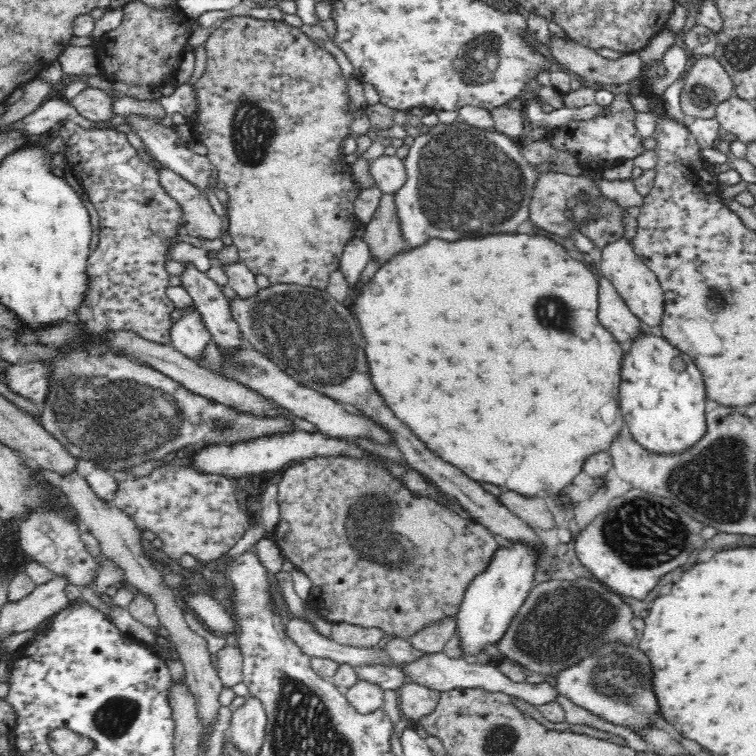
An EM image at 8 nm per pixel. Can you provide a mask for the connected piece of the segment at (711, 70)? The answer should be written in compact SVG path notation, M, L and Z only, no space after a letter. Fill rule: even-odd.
M713 56L694 57L680 94L687 120L715 118L715 108L734 96L733 82Z

